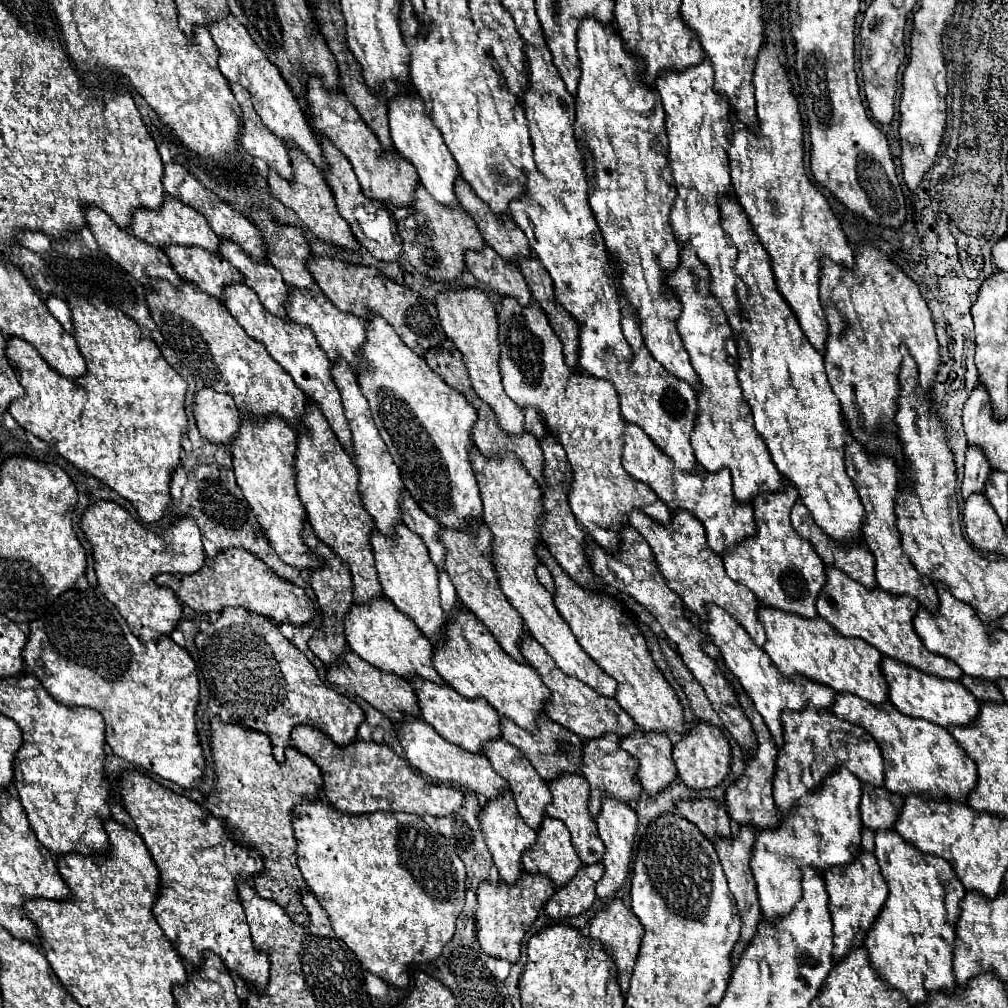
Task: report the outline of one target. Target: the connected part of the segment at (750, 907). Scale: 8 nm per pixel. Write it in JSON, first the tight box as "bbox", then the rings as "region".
{"bbox":[715,826,761,968],"region":[[[751,826],[735,828],[735,834],[733,834],[731,840],[721,840],[721,838],[715,840],[715,850],[719,854],[721,866],[725,870],[727,882],[729,882],[729,890],[735,896],[735,902],[737,902],[737,908],[739,908],[739,916],[741,916],[741,938],[737,940],[733,952],[731,952],[731,966],[733,968],[735,968],[735,964],[739,964],[739,956],[747,948],[749,940],[755,936],[759,920],[761,920],[761,908],[759,908],[759,902],[757,902],[757,888],[755,888],[753,874],[751,874],[751,866],[749,866],[751,854],[753,854],[753,844],[755,844],[755,830]]]}

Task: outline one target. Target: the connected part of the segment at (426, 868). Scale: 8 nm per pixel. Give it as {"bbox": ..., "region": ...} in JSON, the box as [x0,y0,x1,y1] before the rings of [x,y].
{"bbox":[293,800,465,988],"region":[[[325,800],[319,802],[307,802],[307,804],[299,804],[293,810],[293,828],[295,828],[295,836],[297,836],[297,864],[303,872],[303,878],[307,880],[309,888],[313,890],[313,894],[317,896],[319,904],[325,908],[325,912],[329,914],[331,926],[337,934],[339,940],[343,940],[349,950],[355,952],[357,960],[363,964],[365,970],[373,972],[375,976],[383,978],[387,984],[395,986],[395,988],[407,988],[409,984],[409,972],[411,966],[415,962],[431,962],[437,960],[443,952],[443,948],[447,946],[447,942],[451,940],[451,936],[455,934],[455,922],[465,906],[465,866],[461,864],[461,860],[457,858],[455,850],[447,844],[447,840],[441,834],[431,832],[431,828],[423,822],[423,818],[415,816],[415,814],[395,814],[395,812],[373,812],[373,814],[341,814],[337,812],[331,804],[327,804]]]}

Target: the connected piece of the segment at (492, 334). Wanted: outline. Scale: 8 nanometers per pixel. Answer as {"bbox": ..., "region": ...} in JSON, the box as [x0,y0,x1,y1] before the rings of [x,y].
{"bbox":[437,288,525,436],"region":[[[465,288],[465,290],[449,290],[445,294],[437,296],[437,312],[443,324],[443,330],[449,340],[457,346],[457,350],[463,354],[465,366],[469,370],[469,378],[473,384],[473,390],[477,396],[487,402],[497,420],[499,426],[509,434],[509,436],[521,436],[525,432],[525,416],[519,406],[513,404],[513,400],[505,394],[503,384],[501,384],[501,372],[499,372],[499,320],[497,320],[497,310],[489,302],[487,294],[483,294],[477,288]]]}

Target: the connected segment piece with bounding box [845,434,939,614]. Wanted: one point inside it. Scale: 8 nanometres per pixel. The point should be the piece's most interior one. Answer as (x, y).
(877, 479)

